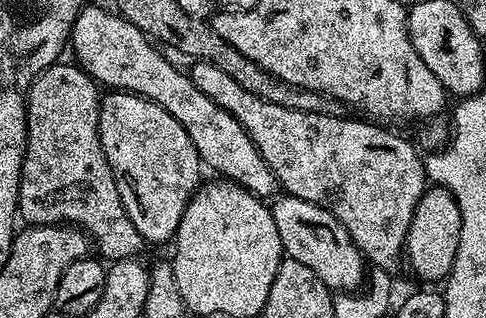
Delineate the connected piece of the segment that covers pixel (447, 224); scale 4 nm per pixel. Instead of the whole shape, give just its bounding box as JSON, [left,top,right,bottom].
[404,187,461,282]

